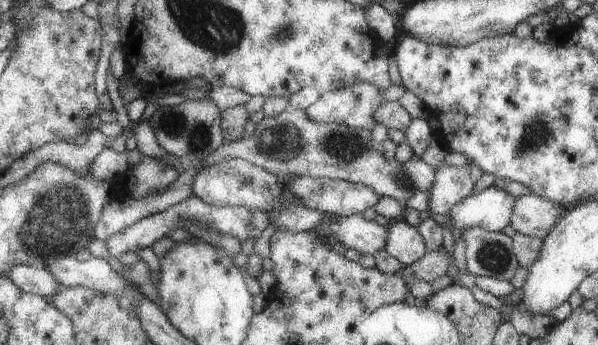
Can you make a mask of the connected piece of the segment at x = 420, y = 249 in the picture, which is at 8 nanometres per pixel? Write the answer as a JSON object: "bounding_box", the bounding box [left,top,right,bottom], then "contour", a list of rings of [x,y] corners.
{"bounding_box":[386,220,426,265],"contour":[[[397,220],[389,229],[386,248],[388,254],[402,264],[411,265],[426,255],[426,244],[416,227],[407,221]]]}

